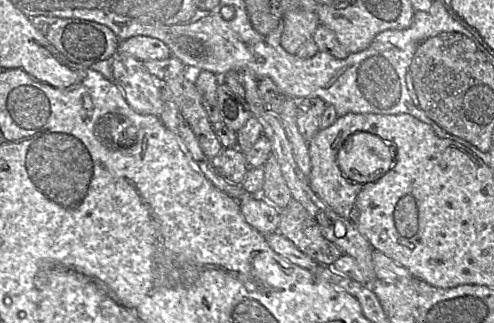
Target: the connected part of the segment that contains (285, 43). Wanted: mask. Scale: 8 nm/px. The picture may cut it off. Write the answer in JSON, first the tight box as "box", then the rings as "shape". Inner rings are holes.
{"box":[280,9,320,54],"shape":[[[295,9],[283,15],[283,32],[280,38],[282,48],[296,54],[298,49],[308,40],[312,39],[315,30],[320,25],[314,12]]]}

